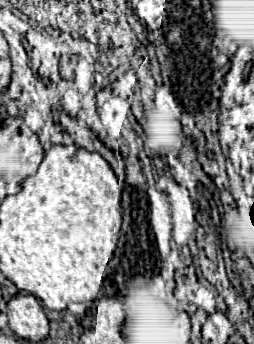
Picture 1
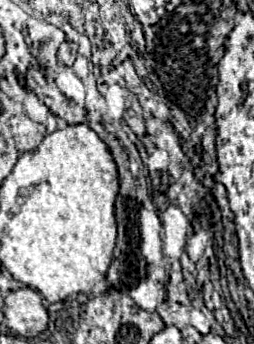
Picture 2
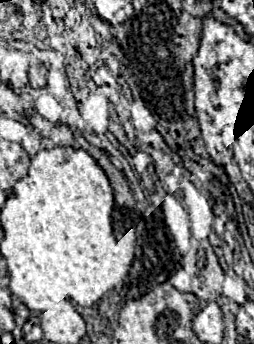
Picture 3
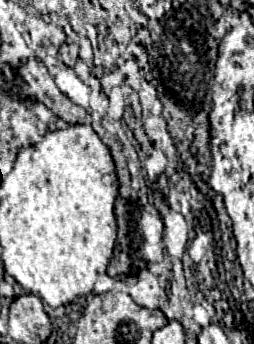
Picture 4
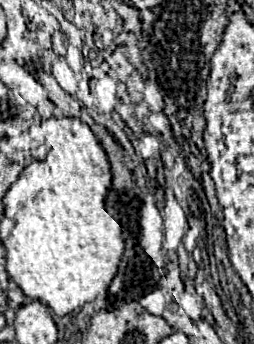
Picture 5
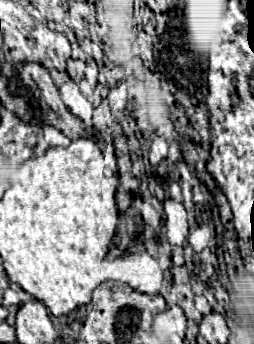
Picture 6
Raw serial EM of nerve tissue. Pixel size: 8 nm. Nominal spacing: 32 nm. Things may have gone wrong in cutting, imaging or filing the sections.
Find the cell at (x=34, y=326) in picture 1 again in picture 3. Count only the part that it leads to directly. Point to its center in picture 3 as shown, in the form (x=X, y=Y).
(x=62, y=324)

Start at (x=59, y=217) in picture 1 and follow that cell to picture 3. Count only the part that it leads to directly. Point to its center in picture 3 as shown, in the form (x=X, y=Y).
(x=59, y=243)

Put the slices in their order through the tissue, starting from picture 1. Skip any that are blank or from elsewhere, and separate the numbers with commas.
1, 3, 5, 2, 4, 6

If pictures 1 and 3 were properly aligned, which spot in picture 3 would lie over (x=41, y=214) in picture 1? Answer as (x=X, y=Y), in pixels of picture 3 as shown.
(x=43, y=217)

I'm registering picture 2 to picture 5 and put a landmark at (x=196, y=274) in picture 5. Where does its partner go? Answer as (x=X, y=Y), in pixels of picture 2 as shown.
(x=205, y=286)

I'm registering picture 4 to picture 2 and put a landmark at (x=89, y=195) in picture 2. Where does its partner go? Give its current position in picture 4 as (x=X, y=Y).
(x=88, y=196)

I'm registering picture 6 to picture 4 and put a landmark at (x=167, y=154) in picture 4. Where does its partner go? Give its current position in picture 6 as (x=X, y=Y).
(x=169, y=138)

